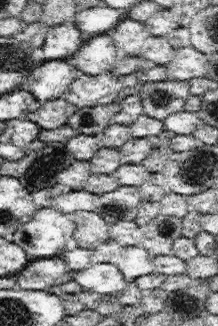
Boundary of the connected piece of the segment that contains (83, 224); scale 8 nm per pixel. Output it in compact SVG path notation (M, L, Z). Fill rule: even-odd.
M77 211L72 215L76 223L76 241L80 247L96 249L100 243L108 241L108 227L104 219L96 212Z

